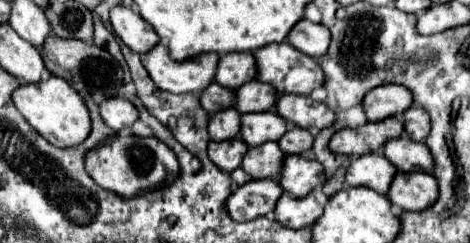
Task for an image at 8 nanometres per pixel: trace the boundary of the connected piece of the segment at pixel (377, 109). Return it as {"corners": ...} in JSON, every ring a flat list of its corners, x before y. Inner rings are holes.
{"corners":[[379,85,365,95,363,107,369,115,369,121,383,121,405,113,413,105,413,95,403,85]]}

